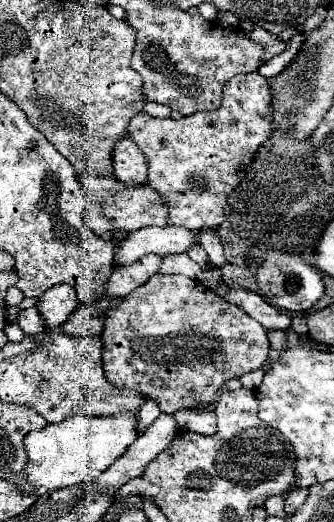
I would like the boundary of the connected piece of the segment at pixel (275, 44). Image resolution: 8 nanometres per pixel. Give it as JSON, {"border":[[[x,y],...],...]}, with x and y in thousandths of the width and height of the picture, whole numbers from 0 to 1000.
{"border":[[[766,50],[766,54],[749,61],[749,77],[766,80],[766,84],[778,84],[778,88],[790,92],[790,103],[784,103],[778,123],[790,123],[796,115],[808,115],[808,111],[820,111],[820,107],[832,107],[838,100],[856,96],[856,80],[850,80],[844,73],[820,69],[814,61],[802,61],[802,57],[778,54],[778,50]]]}

